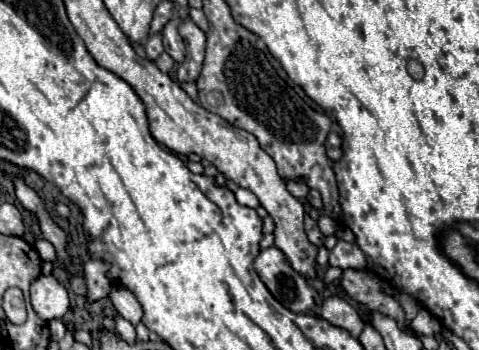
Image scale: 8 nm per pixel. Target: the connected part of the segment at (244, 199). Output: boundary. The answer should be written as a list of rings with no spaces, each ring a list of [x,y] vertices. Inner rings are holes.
[[[239,187],[234,194],[237,202],[241,205],[245,205],[253,209],[260,206],[259,200],[256,196],[247,189]]]

